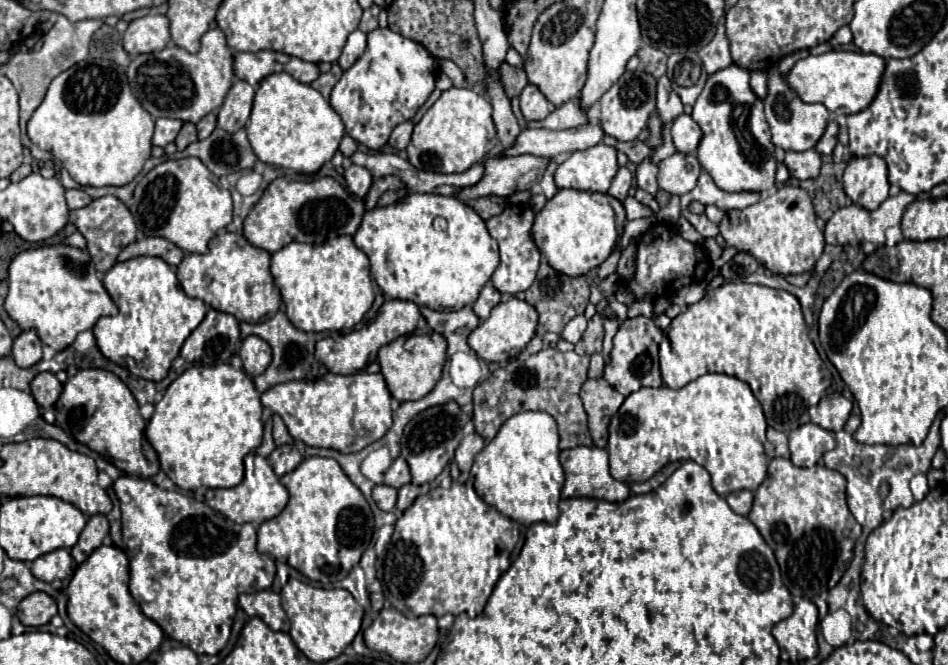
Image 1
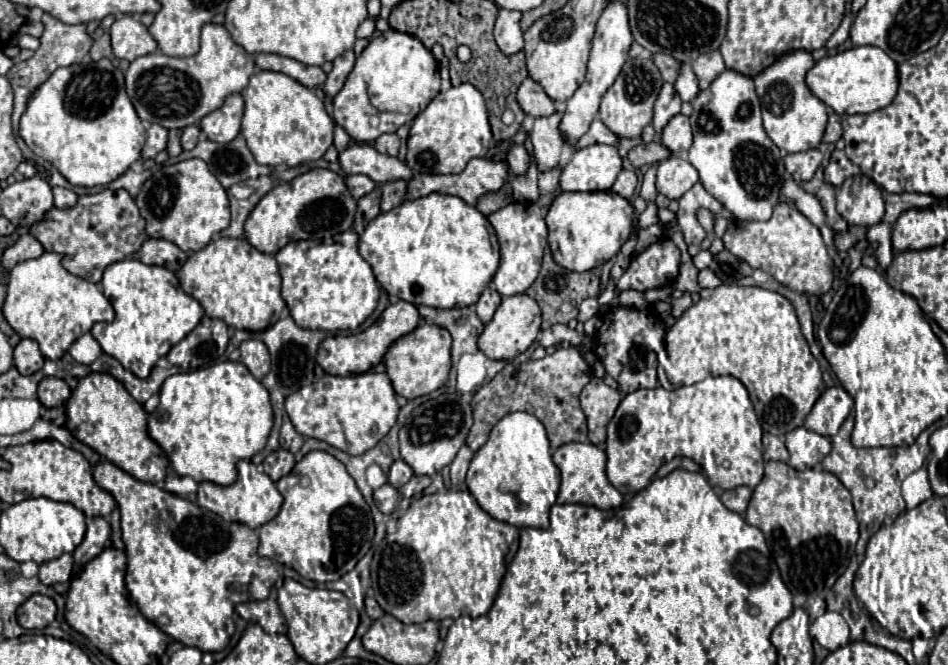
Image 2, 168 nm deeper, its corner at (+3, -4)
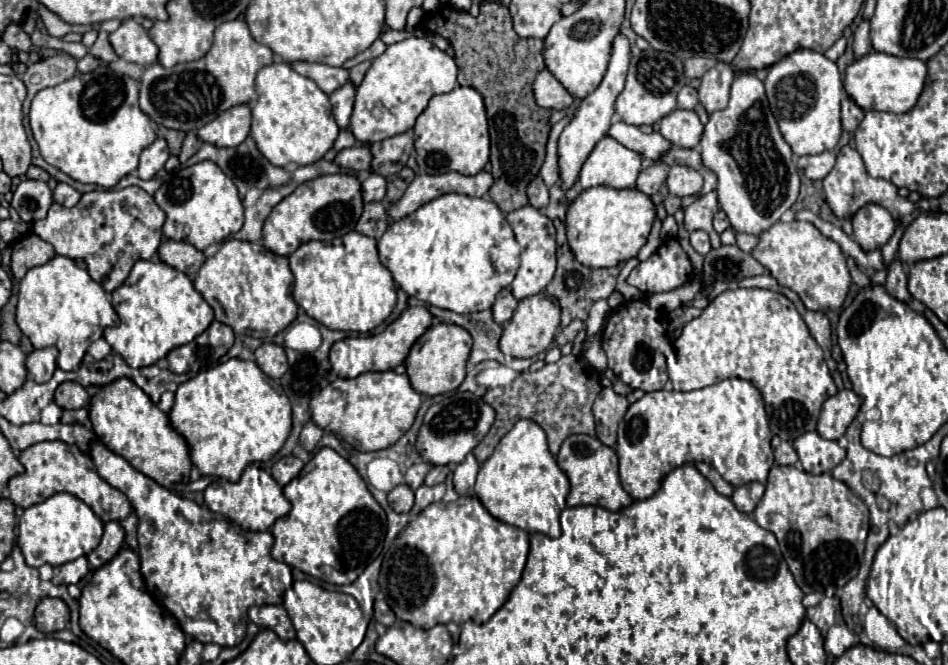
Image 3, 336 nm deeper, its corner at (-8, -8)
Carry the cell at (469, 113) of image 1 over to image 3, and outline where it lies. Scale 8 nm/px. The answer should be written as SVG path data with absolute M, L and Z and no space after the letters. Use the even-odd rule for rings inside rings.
M458 86L448 94L438 94L430 100L428 108L418 116L416 126L416 162L420 172L446 174L458 172L464 176L484 170L490 158L488 118L484 110L484 96L478 90Z

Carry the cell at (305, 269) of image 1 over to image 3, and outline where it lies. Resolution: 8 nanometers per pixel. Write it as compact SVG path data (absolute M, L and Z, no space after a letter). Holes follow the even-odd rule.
M348 232L340 244L306 242L290 256L294 274L294 300L316 322L330 330L370 332L382 324L396 306L396 288L390 272L380 264L376 240L360 232Z

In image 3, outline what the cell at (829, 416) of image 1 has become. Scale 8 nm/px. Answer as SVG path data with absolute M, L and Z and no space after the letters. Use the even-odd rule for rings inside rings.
M840 390L836 396L828 398L818 418L818 434L826 440L838 440L844 436L846 428L856 418L860 404L862 398L852 390Z

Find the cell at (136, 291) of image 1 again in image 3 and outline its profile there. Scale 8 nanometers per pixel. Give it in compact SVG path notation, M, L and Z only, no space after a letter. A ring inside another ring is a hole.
M152 260L136 262L124 284L112 292L112 306L120 316L120 324L106 328L104 338L112 350L136 370L152 366L166 358L166 354L176 346L192 342L214 320L212 308L194 290L192 280L186 274L164 262Z

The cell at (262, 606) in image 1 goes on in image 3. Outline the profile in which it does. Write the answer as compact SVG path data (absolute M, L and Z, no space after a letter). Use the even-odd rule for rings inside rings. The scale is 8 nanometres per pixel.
M252 606L248 610L248 616L256 626L274 630L280 640L296 638L296 630L284 606Z

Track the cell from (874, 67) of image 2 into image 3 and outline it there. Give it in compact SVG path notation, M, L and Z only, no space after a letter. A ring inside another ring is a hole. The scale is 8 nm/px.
M868 52L866 56L846 66L844 90L852 98L852 102L856 102L862 110L880 110L880 112L900 114L900 112L908 112L916 104L924 88L924 80L926 80L926 64L922 60Z

